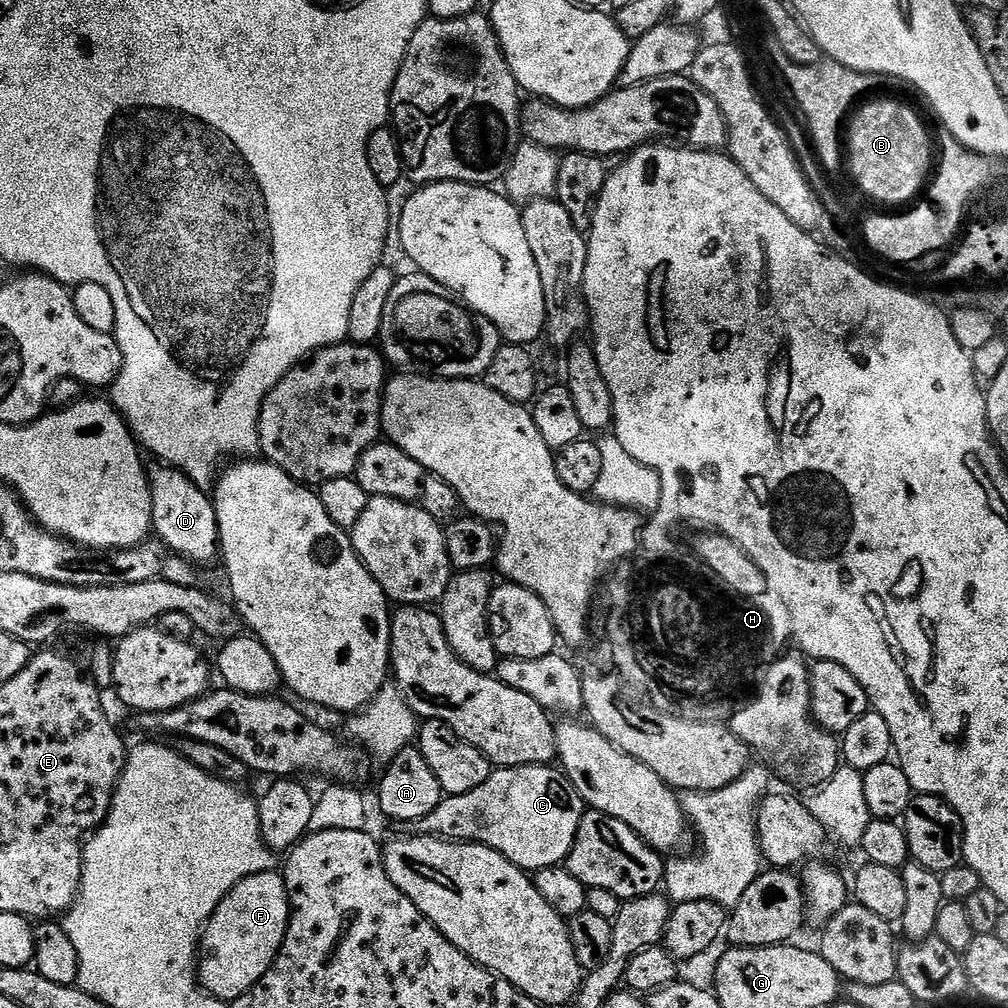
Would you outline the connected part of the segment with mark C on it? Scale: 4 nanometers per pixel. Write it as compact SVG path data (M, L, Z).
M535 764L496 768L478 790L445 796L426 818L415 821L414 828L421 836L484 844L498 850L514 866L535 874L540 868L554 868L567 861L585 811L584 799L559 767Z

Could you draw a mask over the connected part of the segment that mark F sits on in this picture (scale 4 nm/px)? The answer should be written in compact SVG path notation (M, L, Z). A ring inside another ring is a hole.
M279 871L254 874L238 882L238 886L222 898L200 933L198 979L201 988L225 1002L249 992L276 961L286 938L288 914L288 891Z

